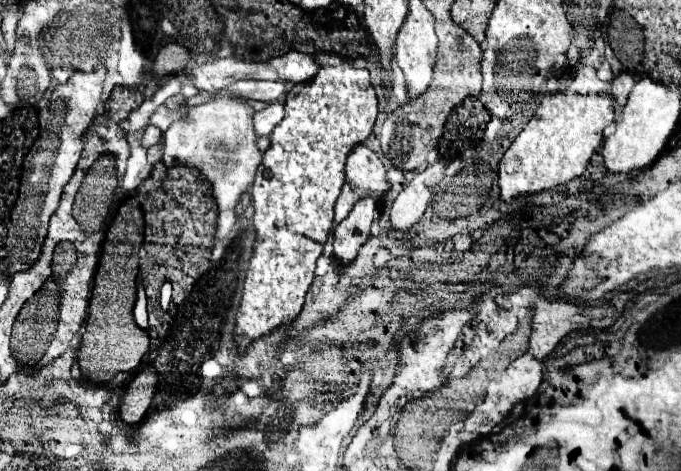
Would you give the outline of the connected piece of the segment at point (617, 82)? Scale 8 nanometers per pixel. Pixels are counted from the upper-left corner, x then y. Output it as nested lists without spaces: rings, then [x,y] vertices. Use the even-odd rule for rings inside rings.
[[[621,71],[613,79],[613,97],[619,105],[623,105],[627,101],[627,93],[633,89],[633,85],[635,85],[635,75],[629,71]]]

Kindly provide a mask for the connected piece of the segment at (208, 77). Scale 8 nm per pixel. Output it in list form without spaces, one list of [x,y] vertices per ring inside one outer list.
[[[237,57],[217,59],[213,63],[197,65],[191,71],[187,71],[195,77],[195,87],[215,93],[217,89],[223,89],[225,85],[239,81],[239,79],[261,79],[261,67],[257,63],[245,63]]]

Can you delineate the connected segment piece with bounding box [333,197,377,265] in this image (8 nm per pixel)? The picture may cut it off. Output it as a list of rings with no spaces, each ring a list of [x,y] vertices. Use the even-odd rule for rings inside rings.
[[[363,197],[353,205],[351,213],[341,223],[337,223],[333,255],[337,257],[339,263],[343,265],[351,263],[357,257],[359,247],[369,237],[375,211],[377,211],[377,201],[373,201],[373,197]]]

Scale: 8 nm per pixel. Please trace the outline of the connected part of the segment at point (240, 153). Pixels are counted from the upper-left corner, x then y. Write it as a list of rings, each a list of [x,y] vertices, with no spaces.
[[[217,91],[215,99],[197,107],[187,107],[189,113],[175,121],[165,131],[163,163],[171,167],[175,161],[197,167],[213,185],[213,197],[219,207],[217,239],[227,237],[235,223],[235,205],[243,191],[247,191],[255,179],[261,163],[261,153],[255,145],[257,135],[253,131],[253,109],[245,103],[245,97]]]

